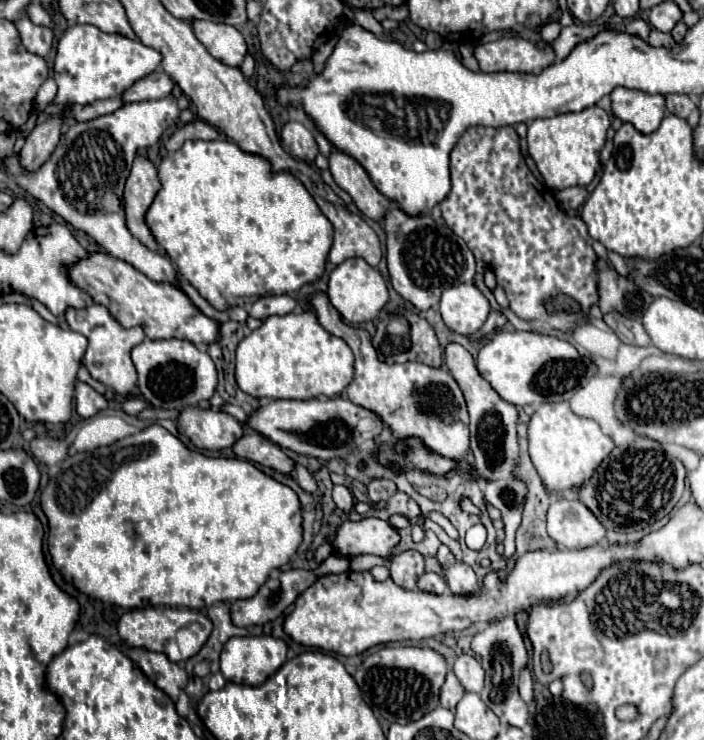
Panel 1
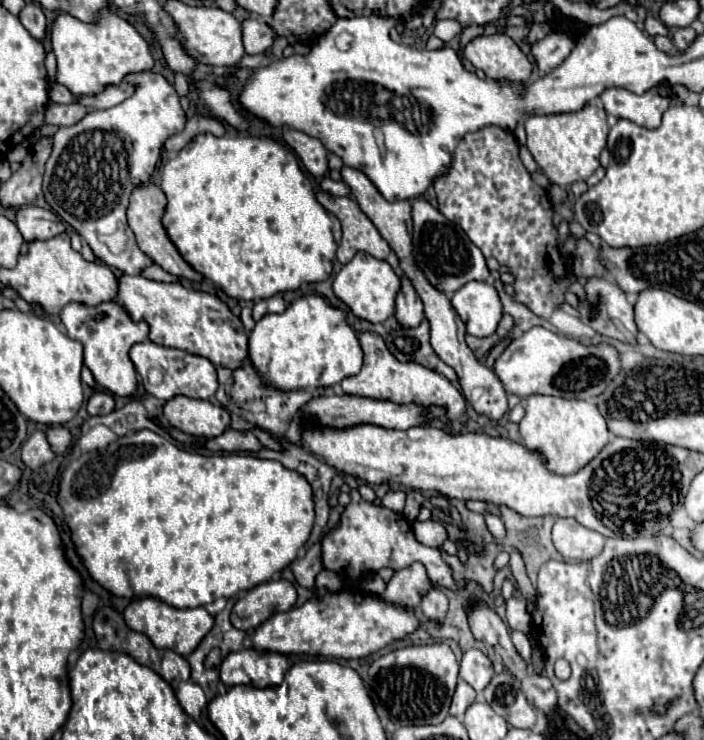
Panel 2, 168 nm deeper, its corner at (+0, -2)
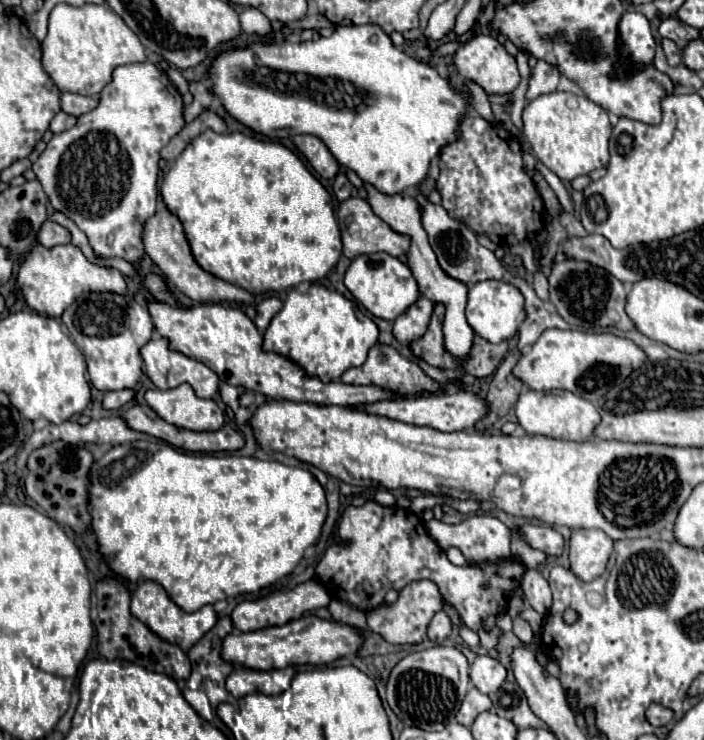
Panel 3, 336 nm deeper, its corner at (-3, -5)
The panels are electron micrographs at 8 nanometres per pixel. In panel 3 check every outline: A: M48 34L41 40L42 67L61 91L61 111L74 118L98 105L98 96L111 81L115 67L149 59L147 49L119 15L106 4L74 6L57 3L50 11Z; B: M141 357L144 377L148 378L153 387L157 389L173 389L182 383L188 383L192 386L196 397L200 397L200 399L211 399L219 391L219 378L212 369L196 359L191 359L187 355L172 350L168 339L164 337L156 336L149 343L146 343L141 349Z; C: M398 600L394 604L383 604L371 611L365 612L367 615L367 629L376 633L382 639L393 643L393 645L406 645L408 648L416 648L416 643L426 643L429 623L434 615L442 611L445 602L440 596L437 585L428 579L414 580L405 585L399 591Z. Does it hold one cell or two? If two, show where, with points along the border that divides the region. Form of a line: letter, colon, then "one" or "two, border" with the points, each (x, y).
A: two, border (61, 92), (75, 92), (88, 96), (95, 95), (97, 97)
B: one
C: one

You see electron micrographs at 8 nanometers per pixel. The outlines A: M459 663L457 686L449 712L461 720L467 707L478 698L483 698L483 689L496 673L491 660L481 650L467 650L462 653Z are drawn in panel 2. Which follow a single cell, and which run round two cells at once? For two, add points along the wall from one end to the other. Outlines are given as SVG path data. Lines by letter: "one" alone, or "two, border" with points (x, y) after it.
A: two, border (458, 679), (462, 679), (474, 691), (477, 698)

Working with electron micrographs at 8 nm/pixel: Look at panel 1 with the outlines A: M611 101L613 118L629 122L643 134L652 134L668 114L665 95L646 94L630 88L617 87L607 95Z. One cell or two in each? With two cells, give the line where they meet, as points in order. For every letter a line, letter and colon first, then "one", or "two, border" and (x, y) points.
A: one

